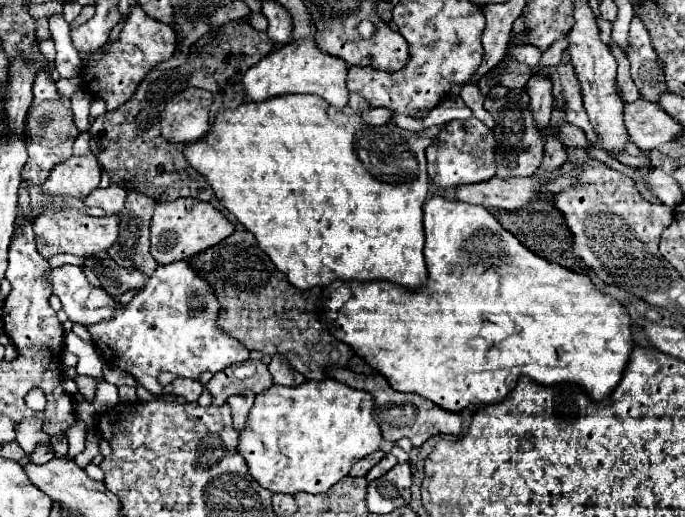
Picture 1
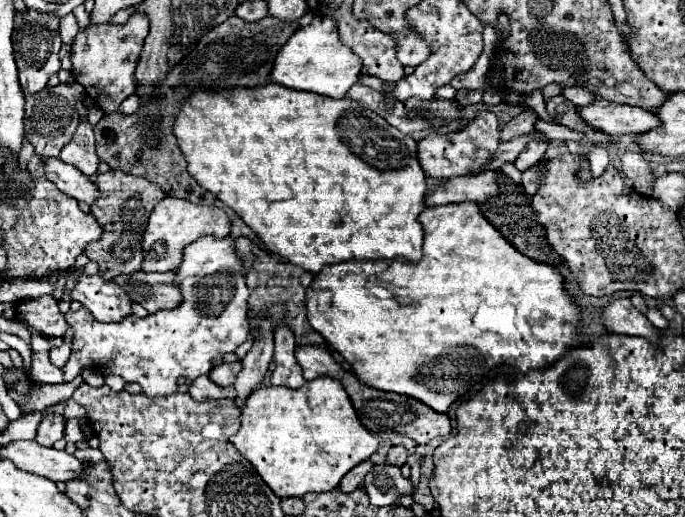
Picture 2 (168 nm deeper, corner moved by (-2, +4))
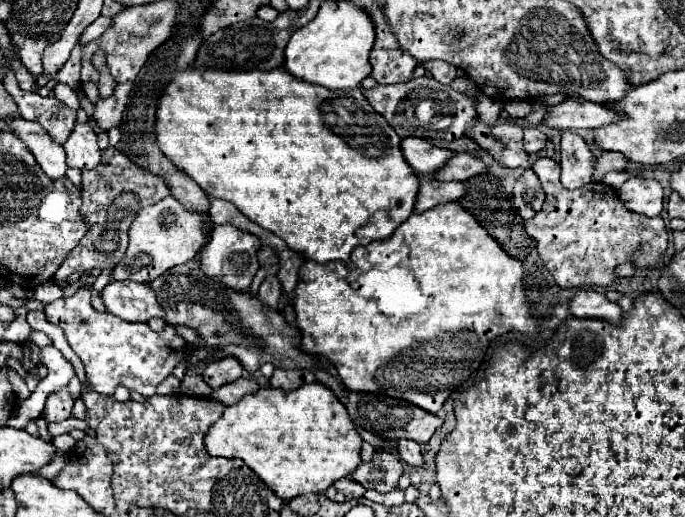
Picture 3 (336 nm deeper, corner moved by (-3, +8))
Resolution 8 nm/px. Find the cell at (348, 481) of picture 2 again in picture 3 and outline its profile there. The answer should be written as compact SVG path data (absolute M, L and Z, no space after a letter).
M343 477L339 481L335 481L335 485L331 485L331 489L327 489L325 493L329 499L333 501L349 501L353 497L363 497L365 495L365 487L361 483L355 483L349 477Z

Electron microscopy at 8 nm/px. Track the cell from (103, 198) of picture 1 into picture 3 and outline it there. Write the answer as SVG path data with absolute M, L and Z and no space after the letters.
M17 119L11 125L11 131L23 139L23 143L29 147L29 151L35 155L37 163L51 179L65 179L67 163L65 163L65 149L63 145L53 145L51 137L39 129L37 123Z

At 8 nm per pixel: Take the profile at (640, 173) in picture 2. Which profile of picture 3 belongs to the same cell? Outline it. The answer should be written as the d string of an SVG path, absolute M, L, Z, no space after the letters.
M617 151L601 153L597 157L597 169L595 169L593 181L601 181L607 171L625 171L627 163L629 163L629 159L623 157L623 153L617 153Z

